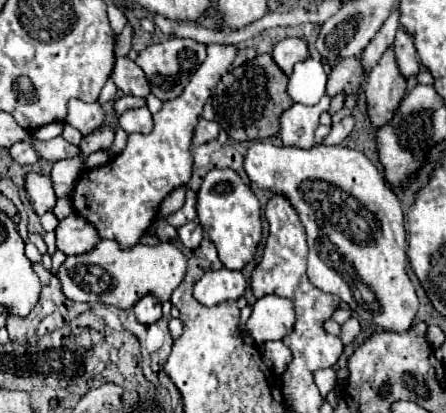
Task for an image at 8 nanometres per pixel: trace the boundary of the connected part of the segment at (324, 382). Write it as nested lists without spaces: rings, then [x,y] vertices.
[[[329,367],[329,369],[319,369],[319,371],[313,373],[313,377],[315,377],[315,385],[319,387],[319,391],[321,391],[323,397],[325,397],[325,395],[335,387],[335,383],[337,383],[337,371],[335,371],[333,367]]]

